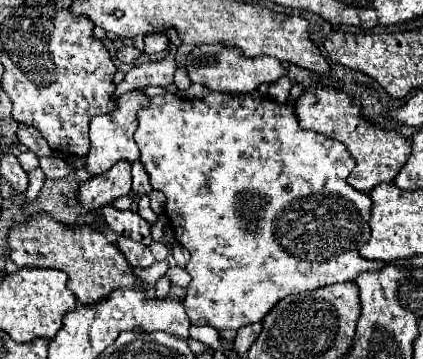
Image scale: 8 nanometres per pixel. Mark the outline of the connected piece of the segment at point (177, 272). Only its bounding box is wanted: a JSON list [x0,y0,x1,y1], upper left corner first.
[166,267,190,287]

